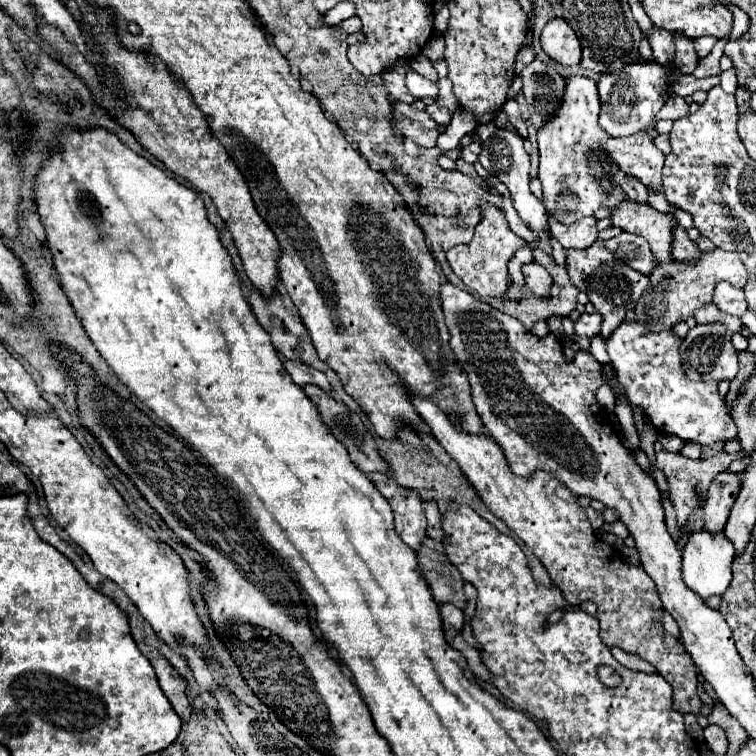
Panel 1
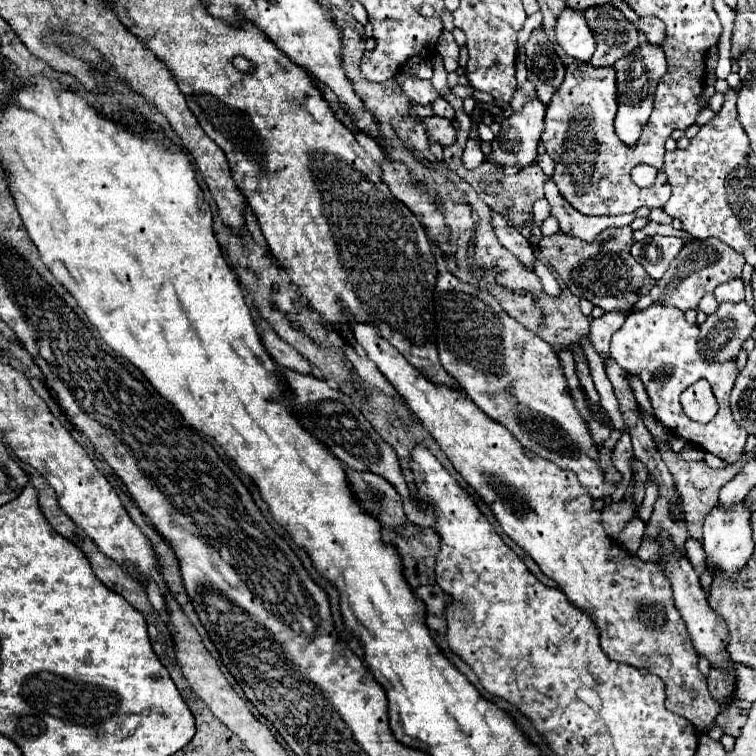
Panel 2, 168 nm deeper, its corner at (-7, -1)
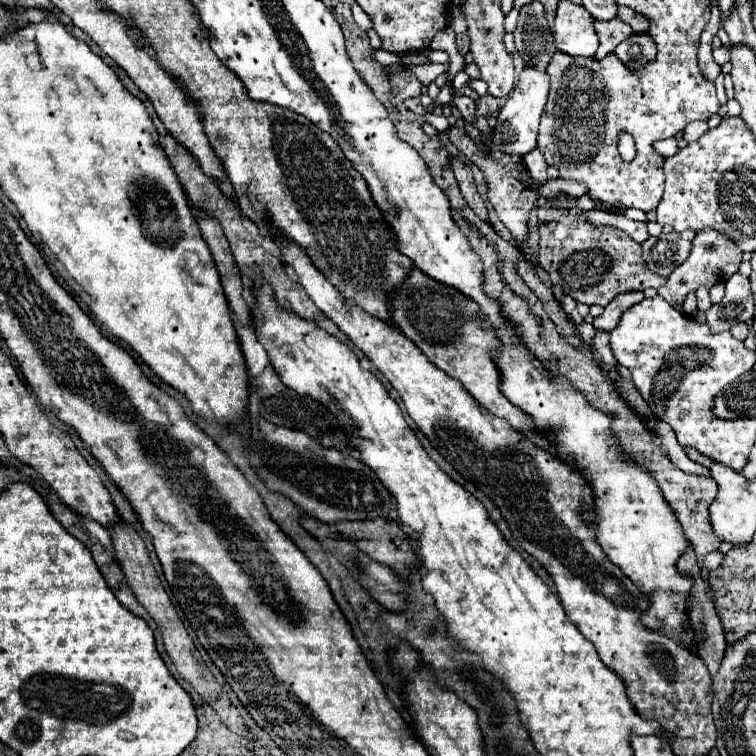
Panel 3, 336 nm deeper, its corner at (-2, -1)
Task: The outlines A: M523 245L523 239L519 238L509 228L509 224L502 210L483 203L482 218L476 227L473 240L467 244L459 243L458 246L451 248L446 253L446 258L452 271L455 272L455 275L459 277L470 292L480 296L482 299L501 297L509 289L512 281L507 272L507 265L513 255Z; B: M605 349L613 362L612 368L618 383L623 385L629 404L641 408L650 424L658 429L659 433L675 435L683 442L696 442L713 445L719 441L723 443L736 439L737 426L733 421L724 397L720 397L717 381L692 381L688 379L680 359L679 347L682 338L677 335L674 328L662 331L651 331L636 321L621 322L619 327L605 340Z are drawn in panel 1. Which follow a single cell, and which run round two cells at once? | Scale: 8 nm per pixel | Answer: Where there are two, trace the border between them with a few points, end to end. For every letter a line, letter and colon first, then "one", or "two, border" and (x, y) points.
A: one
B: one

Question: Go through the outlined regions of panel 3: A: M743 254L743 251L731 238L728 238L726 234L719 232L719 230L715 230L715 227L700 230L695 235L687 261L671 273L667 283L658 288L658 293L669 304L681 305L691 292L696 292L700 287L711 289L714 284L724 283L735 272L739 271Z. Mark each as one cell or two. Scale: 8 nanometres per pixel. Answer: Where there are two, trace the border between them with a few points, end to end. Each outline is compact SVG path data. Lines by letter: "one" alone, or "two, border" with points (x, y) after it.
A: one

